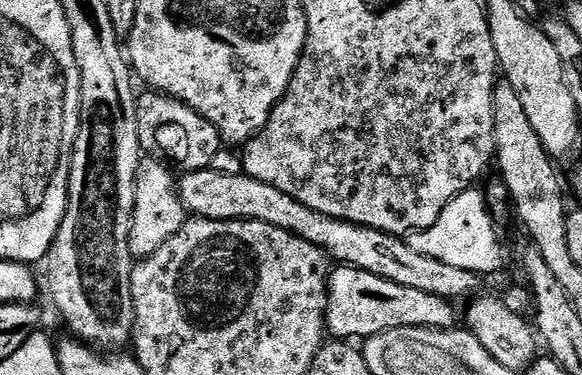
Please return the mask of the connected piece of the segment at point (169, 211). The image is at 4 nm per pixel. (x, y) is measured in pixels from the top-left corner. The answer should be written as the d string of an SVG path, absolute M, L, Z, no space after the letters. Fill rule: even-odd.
M144 158L140 161L134 186L136 205L130 226L130 250L133 257L143 258L154 254L158 246L174 238L174 234L178 234L178 230L182 230L182 226L190 219L188 209L180 200L177 177L172 177L171 171L173 169L160 158Z

